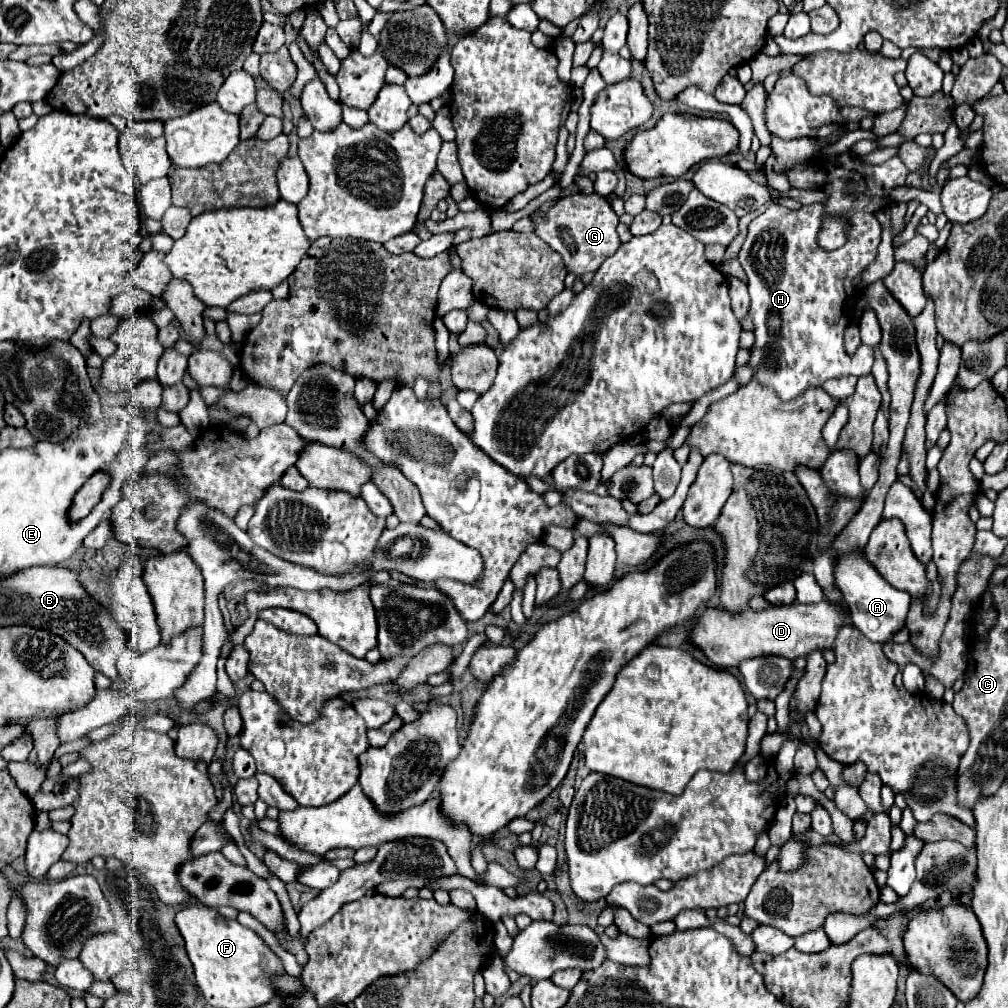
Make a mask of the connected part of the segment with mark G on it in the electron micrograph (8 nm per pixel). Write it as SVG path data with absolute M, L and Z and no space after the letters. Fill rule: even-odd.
M577 192L571 196L563 196L547 212L533 212L531 222L535 226L535 234L561 254L565 268L575 276L597 272L599 266L621 246L615 230L619 224L619 216L613 212L607 198L599 196L597 192Z

